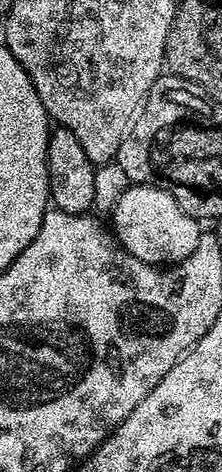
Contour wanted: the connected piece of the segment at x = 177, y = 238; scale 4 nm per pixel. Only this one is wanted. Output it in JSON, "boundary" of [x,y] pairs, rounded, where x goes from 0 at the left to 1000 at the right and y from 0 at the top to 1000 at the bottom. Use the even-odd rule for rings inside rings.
{"boundary":[[[586,390],[514,432],[500,460],[500,485],[545,523],[685,564],[811,559],[878,534],[914,494],[910,472],[824,449],[788,415],[694,394]]]}

